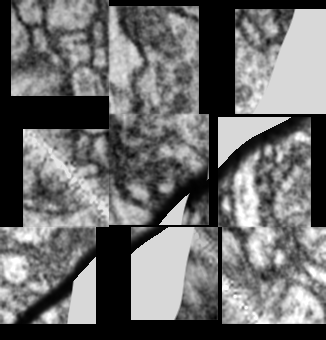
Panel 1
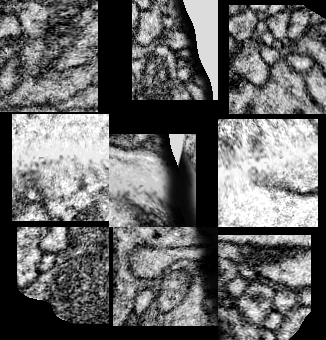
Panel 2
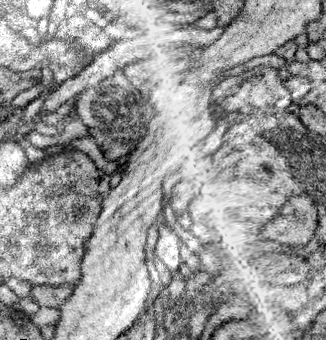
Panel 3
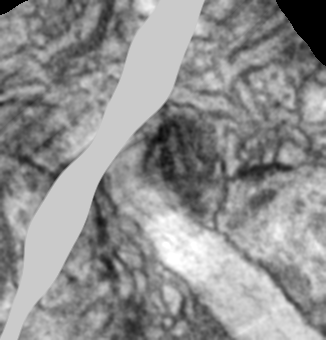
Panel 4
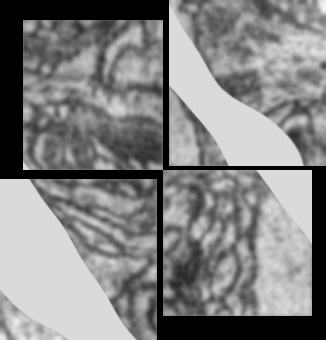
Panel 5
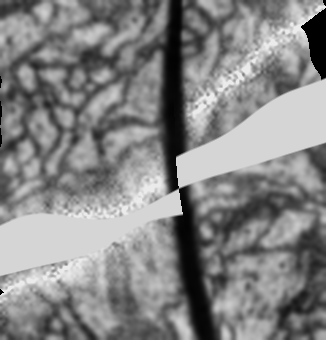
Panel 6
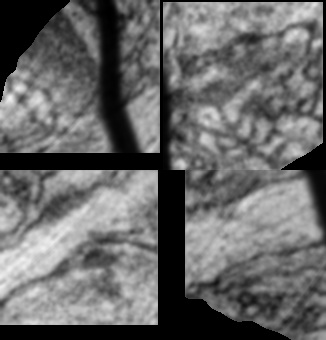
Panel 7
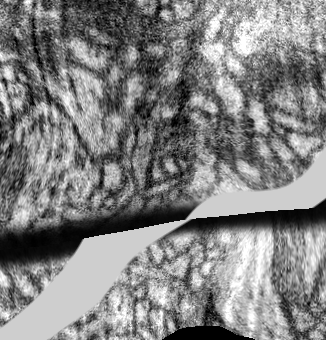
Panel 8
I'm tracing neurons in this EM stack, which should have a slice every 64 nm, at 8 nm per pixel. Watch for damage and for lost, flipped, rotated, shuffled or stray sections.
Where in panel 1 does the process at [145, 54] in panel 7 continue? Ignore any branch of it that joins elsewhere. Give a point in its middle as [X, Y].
[88, 84]

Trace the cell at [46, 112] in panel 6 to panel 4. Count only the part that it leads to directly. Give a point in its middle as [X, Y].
[313, 108]

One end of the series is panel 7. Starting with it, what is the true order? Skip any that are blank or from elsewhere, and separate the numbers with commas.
7, 2, 3, 4, 5, 8, 1, 6

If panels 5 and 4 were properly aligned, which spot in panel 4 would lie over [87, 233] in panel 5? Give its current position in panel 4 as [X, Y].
[6, 110]

